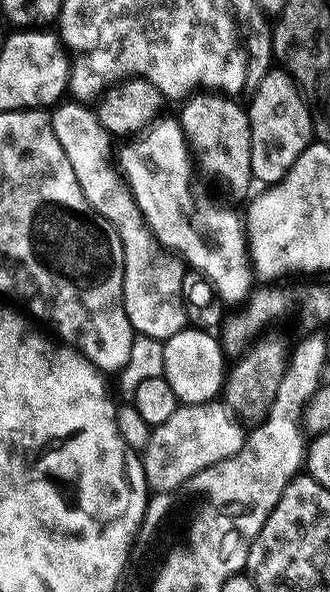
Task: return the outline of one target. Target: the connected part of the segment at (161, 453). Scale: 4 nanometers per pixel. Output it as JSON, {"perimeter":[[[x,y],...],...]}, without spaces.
{"perimeter":[[[223,401],[189,402],[177,405],[176,410],[162,424],[152,427],[152,435],[148,443],[142,447],[142,461],[144,463],[144,475],[148,481],[149,491],[166,494],[179,491],[179,486],[191,483],[192,478],[198,472],[234,456],[244,447],[246,430],[234,417]]]}

